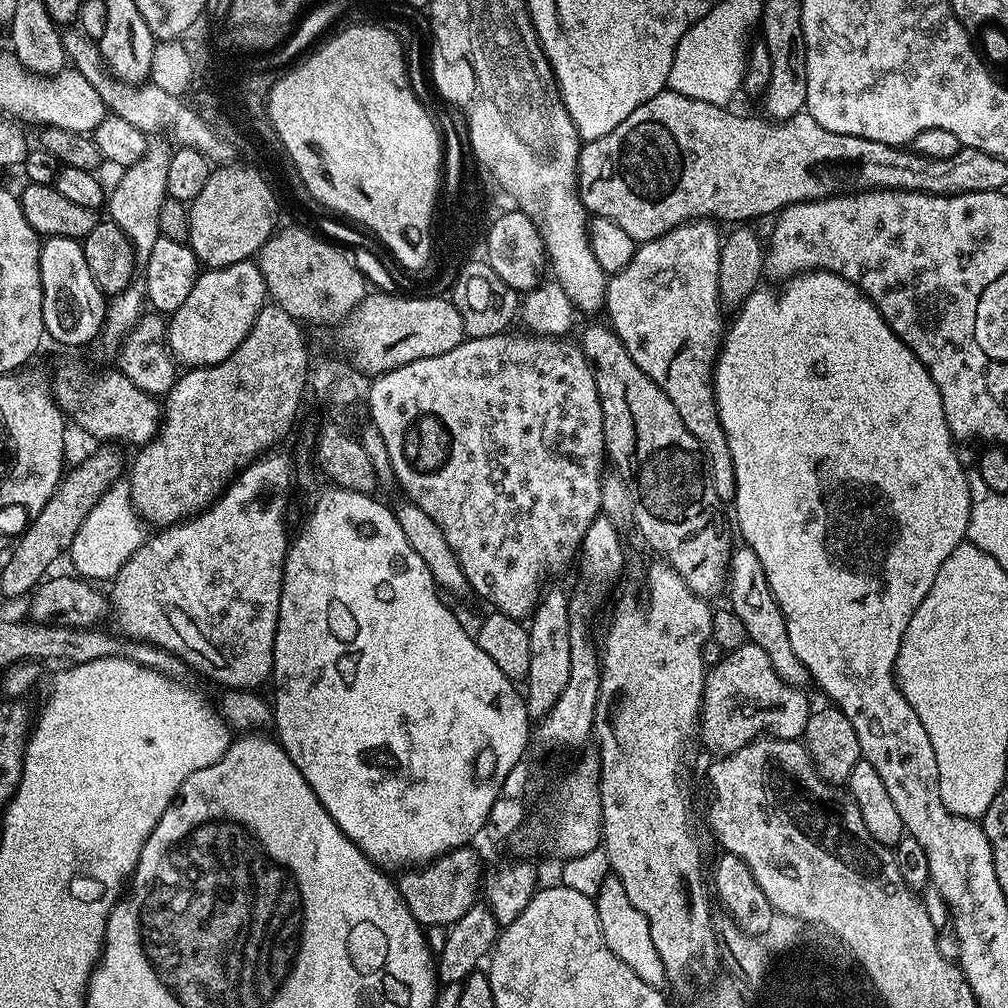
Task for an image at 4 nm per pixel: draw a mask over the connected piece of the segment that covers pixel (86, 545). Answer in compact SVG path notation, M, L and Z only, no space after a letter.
M117 482L105 492L104 497L92 508L90 514L84 519L84 522L78 534L74 538L70 549L70 557L80 568L113 568L119 570L126 566L128 559L144 545L146 539L145 521L135 504L132 503L133 491L127 483Z

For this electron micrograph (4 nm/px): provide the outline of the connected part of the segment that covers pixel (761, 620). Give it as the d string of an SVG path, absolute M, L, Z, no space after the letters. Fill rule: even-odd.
M740 546L732 553L732 560L728 564L727 596L729 602L732 603L729 604L730 610L738 614L738 618L742 618L742 626L746 626L749 641L762 646L762 650L766 650L766 658L770 658L774 670L778 670L778 674L787 684L793 684L796 688L804 688L810 680L808 671L806 666L802 666L798 654L794 654L790 646L782 610L772 596L762 562L758 562L758 554L754 554L754 550L750 547Z

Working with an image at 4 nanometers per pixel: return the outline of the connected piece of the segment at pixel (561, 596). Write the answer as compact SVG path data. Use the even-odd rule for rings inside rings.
M552 588L543 593L536 611L527 625L530 638L530 670L526 677L526 703L529 717L543 718L566 688L570 678L570 617L568 609L569 593L560 588Z

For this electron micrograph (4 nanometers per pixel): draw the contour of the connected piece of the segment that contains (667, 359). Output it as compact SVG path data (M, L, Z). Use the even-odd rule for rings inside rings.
M691 220L688 224L679 224L666 234L653 240L645 240L637 247L626 267L621 268L609 279L604 295L607 323L615 330L616 336L626 346L630 358L646 375L664 391L666 398L674 402L678 418L698 438L708 457L712 473L712 485L721 501L732 502L736 499L736 474L732 465L730 446L726 434L720 425L716 409L716 395L712 389L712 373L716 367L716 358L722 347L722 337L726 331L725 321L720 321L720 287L718 286L718 264L722 232L713 221Z

